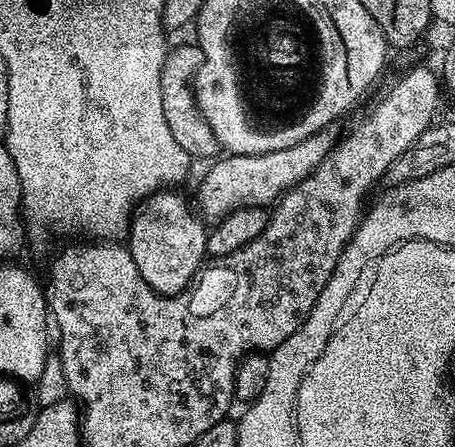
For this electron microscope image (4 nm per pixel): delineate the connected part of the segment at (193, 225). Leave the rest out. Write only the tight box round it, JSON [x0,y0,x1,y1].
[127,187,207,297]

